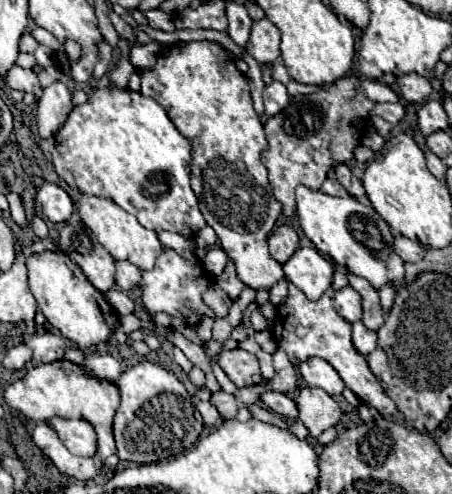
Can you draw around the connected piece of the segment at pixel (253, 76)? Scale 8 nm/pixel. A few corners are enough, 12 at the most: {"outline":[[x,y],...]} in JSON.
{"outline":[[244,51],[254,110],[264,114],[264,80],[260,64]]}

